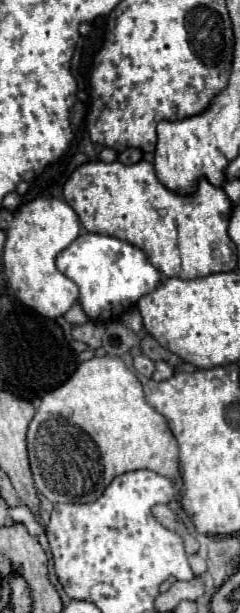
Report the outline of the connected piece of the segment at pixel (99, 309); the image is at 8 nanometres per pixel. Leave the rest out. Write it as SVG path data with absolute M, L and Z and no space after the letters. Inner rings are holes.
M83 232L79 234L59 256L57 256L57 268L71 278L79 288L79 304L89 320L93 322L115 322L119 316L141 296L155 290L155 286L161 280L161 274L153 268L147 254L113 236L105 234L91 234Z

